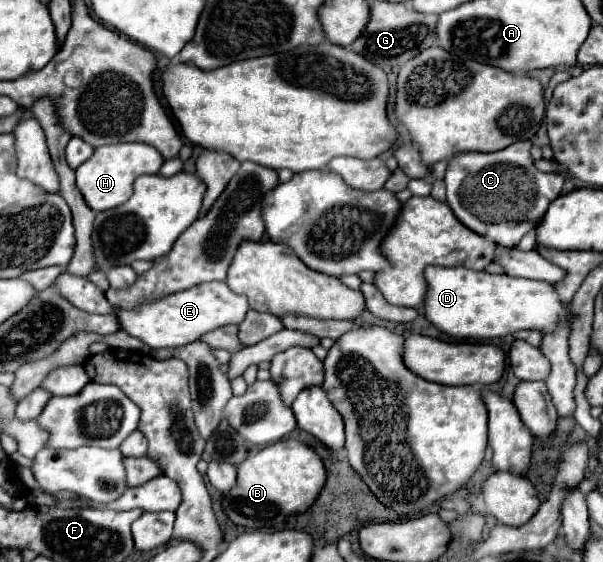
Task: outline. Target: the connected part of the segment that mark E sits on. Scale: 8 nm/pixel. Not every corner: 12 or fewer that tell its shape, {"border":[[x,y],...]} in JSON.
{"border":[[221,281],[115,307],[151,349],[181,347],[249,311]]}

